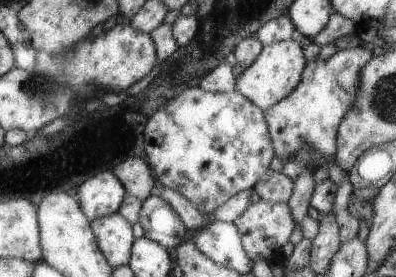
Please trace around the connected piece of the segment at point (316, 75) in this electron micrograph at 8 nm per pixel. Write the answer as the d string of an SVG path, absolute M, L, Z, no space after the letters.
M358 45L349 49L337 49L334 54L321 61L306 61L294 90L269 109L263 110L273 154L280 158L283 164L290 160L302 145L314 147L329 162L335 162L335 136L339 122L357 94L359 70L371 58L371 51Z

